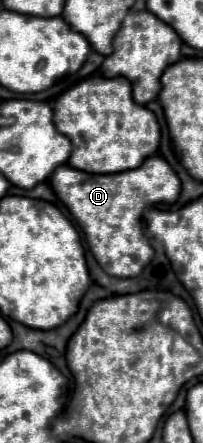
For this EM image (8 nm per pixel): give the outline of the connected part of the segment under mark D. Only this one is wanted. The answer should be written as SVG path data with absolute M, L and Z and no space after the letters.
M150 156L140 168L118 174L88 174L64 164L54 170L50 186L84 230L86 242L98 264L104 268L104 272L116 278L138 276L154 256L142 228L144 210L158 208L175 212L170 206L180 194L178 176L160 156Z

